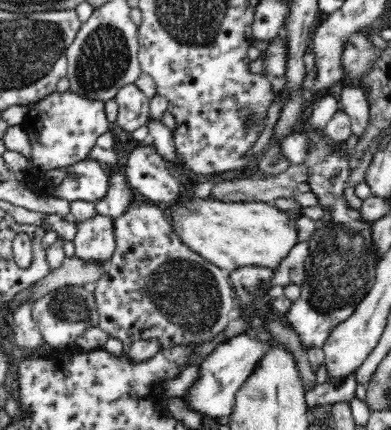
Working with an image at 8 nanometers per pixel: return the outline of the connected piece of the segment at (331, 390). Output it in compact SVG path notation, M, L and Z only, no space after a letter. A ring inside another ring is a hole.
M356 369L340 381L329 377L324 383L318 384L313 390L306 392L307 408L312 411L316 405L330 407L338 401L352 401L357 383Z

